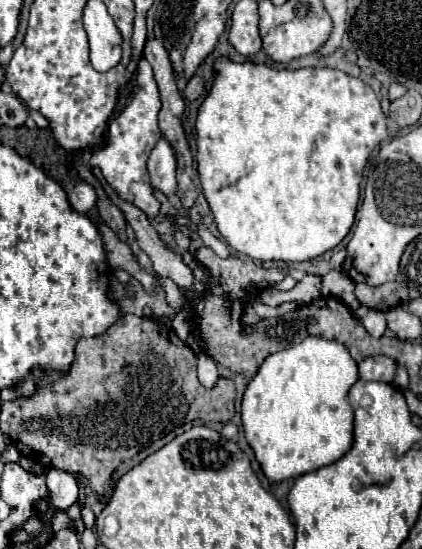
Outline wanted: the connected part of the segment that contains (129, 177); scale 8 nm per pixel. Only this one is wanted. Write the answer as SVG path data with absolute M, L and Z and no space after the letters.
M146 59L140 61L136 79L138 79L138 93L132 97L130 105L108 123L106 141L100 149L96 149L92 153L90 165L100 167L106 183L120 195L120 199L142 209L148 215L148 219L152 221L160 211L160 201L156 199L154 187L148 179L146 161L148 161L152 147L162 137L162 133L160 133L160 127L158 127L160 93L158 93L158 87L154 83L154 77L152 77L152 67L148 65Z

